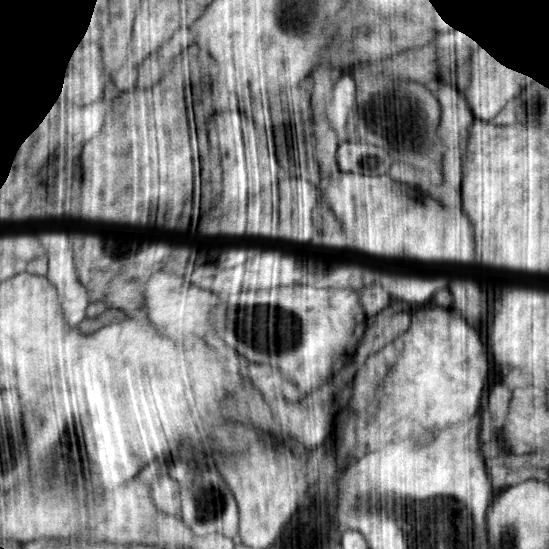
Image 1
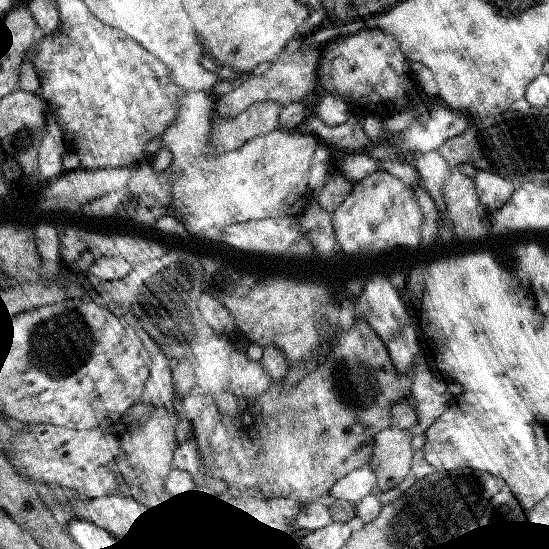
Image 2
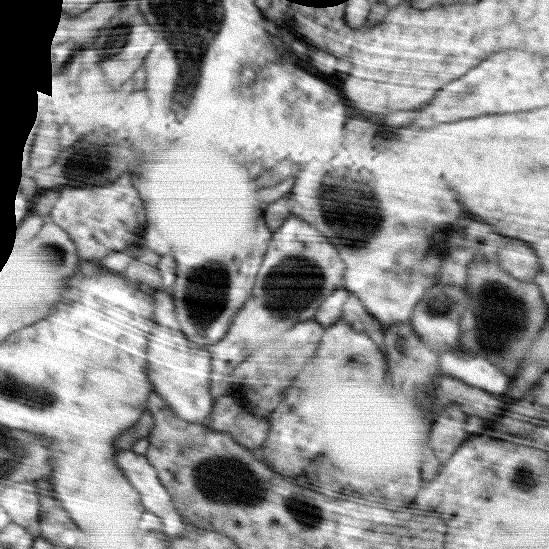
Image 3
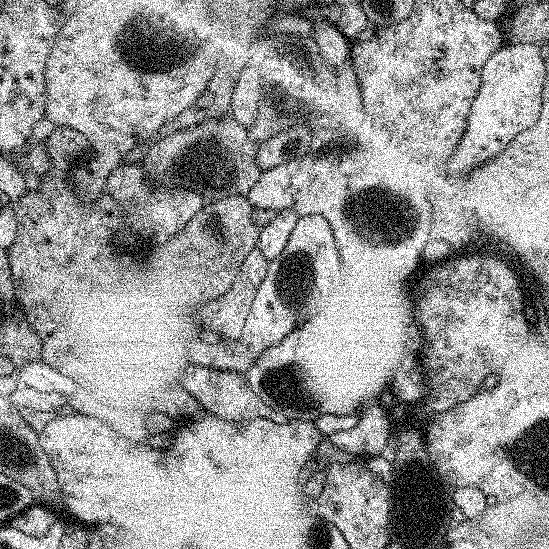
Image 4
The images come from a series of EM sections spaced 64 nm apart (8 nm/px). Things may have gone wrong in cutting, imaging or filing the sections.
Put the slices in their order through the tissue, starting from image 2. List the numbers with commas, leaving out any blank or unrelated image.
2, 4, 1, 3

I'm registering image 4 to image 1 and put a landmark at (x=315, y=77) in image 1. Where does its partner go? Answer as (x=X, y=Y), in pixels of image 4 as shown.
(x=213, y=91)

